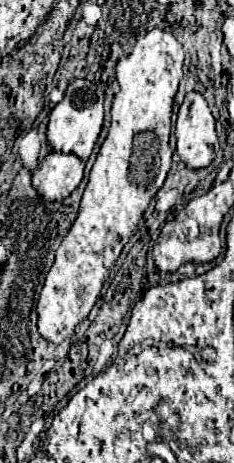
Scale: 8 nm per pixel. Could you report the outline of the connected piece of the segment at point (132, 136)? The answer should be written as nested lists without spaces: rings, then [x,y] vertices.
[[[155,27],[137,39],[133,51],[117,63],[119,91],[113,97],[109,135],[91,169],[79,215],[59,245],[55,263],[39,295],[37,327],[55,345],[71,337],[77,323],[89,315],[113,263],[171,169],[169,123],[173,97],[183,77],[183,57],[183,47],[173,33]]]

